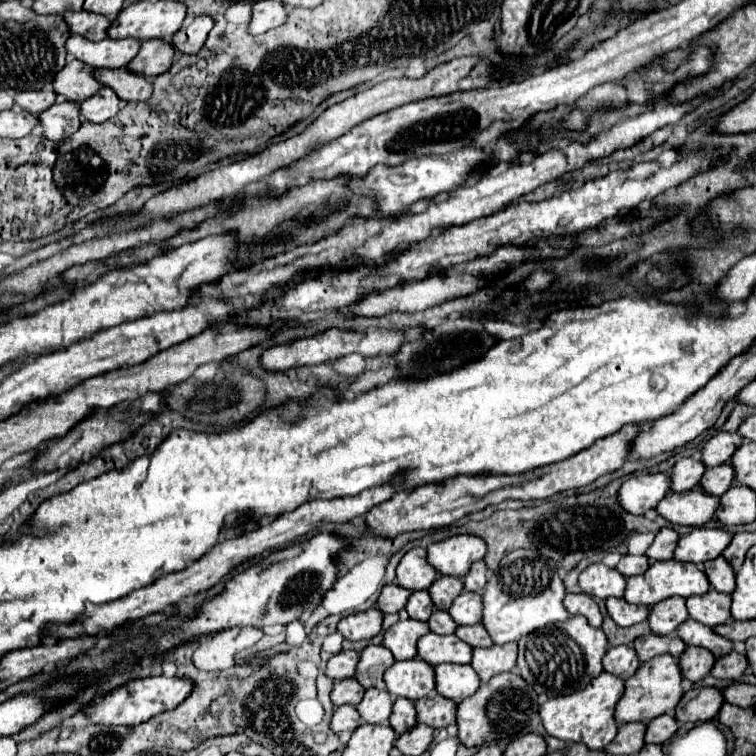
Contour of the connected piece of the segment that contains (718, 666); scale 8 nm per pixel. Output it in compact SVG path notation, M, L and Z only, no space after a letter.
M730 652L730 654L726 654L726 656L722 656L714 662L714 668L712 668L710 674L714 678L720 678L720 680L736 682L736 680L742 678L746 666L748 666L748 660L744 656L736 654L736 652Z

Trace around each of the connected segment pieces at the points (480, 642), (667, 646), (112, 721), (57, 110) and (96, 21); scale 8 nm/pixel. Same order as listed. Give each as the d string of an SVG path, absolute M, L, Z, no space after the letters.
M474 624L474 626L458 626L454 632L462 642L470 644L472 648L488 648L492 646L492 640L488 636L488 632L484 630L482 624Z
M646 634L646 636L634 640L634 650L638 652L638 660L640 662L652 660L654 656L660 656L660 654L670 654L670 656L680 658L684 648L686 648L686 644L676 636Z
M152 676L152 678L142 678L142 680L132 680L130 684L116 688L114 692L106 694L106 696L98 696L88 708L86 708L86 716L90 718L90 722L94 724L110 724L110 726L138 726L140 722L150 720L152 716L166 712L166 710L174 710L178 704L182 704L190 694L192 694L192 684L186 678L166 678L166 676Z
M58 102L38 116L42 124L42 136L52 142L62 142L80 128L80 110L72 102Z
M80 10L80 12L64 12L62 18L66 20L72 34L80 34L92 42L100 42L108 38L106 28L110 26L110 20L106 16Z

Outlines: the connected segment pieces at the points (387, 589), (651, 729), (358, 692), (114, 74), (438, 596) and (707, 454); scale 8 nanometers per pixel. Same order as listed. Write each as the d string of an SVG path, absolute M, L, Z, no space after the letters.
M386 584L382 588L382 592L380 592L380 596L378 596L376 608L380 612L384 612L384 614L396 614L396 612L400 612L406 606L408 596L410 596L408 590L400 588L396 584Z
M658 716L654 718L648 726L646 726L646 734L644 734L644 740L646 744L664 744L668 742L678 730L678 722L674 720L674 716Z
M346 678L346 680L334 682L334 688L330 692L330 700L334 706L342 706L342 704L356 706L362 700L362 694L364 694L364 688L358 684L358 680Z
M96 68L94 78L112 88L120 100L124 102L136 102L136 100L148 100L152 94L152 84L148 84L142 76L132 74L128 68Z
M438 576L434 584L428 588L428 594L438 610L448 610L454 598L464 590L464 584L460 578L454 576Z
M720 432L720 434L716 434L714 438L710 438L704 444L704 448L702 448L702 462L708 468L726 464L742 442L744 442L742 436L736 434L736 432Z

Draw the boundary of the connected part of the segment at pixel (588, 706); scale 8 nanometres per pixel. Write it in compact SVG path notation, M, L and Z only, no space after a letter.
M602 672L594 678L584 690L574 692L570 696L556 696L550 698L540 706L540 718L544 730L564 742L580 742L586 744L590 750L602 750L610 744L618 732L618 724L614 720L614 706L624 694L624 680L618 676Z

